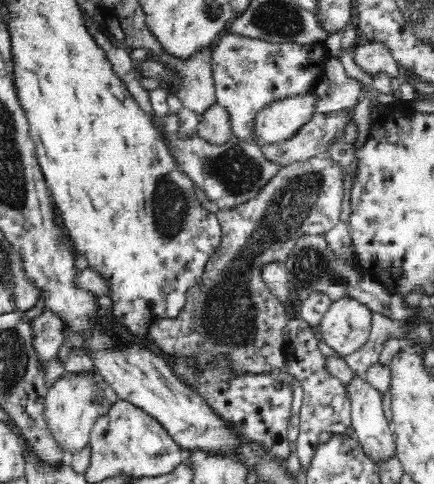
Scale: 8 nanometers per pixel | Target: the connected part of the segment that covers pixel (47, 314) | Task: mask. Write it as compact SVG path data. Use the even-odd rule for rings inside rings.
M42 307L43 312L32 319L33 331L36 337L33 343L36 344L37 355L44 361L44 367L55 357L59 351L59 346L63 343L62 329L64 327L62 321L49 310Z

